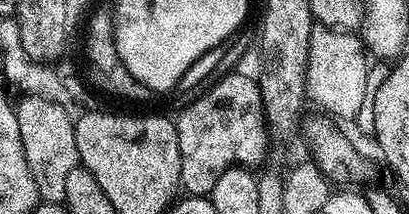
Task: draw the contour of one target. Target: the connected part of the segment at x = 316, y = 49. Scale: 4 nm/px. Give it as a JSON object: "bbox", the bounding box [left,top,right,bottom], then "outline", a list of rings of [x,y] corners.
{"bbox":[305,27,369,121],"outline":[[[312,27],[305,73],[306,99],[310,103],[312,100],[313,103],[320,104],[323,107],[320,109],[332,118],[340,121],[353,119],[362,108],[364,111],[369,100],[367,60],[369,61],[368,53],[358,35],[337,28]]]}

